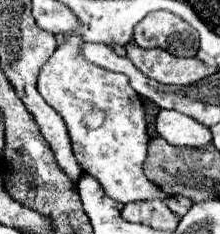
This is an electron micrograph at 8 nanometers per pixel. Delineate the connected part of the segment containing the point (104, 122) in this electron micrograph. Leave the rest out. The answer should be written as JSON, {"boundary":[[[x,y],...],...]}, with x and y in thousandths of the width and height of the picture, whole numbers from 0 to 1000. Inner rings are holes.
{"boundary":[[[359,150],[305,158],[186,286],[168,338],[186,415],[286,500],[350,697],[459,782],[505,850],[550,868],[750,850],[759,833],[650,739],[677,577],[659,466],[605,457],[614,432],[641,449],[632,406],[595,380],[577,321],[386,261],[368,244],[368,184],[377,167]]]}

